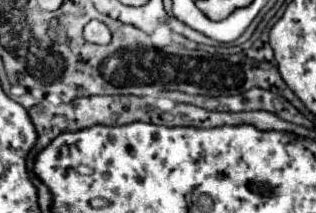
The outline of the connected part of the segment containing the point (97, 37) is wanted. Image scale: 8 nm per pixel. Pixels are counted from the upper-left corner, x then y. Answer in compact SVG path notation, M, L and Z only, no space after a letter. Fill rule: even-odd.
M92 20L84 26L84 38L94 44L108 44L110 42L110 30L104 22Z

